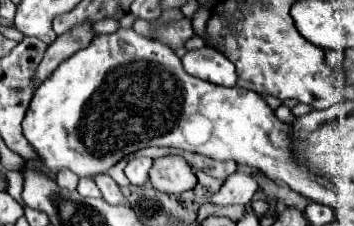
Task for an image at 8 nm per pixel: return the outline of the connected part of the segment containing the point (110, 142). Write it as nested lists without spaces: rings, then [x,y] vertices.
[[[119,28],[113,34],[97,36],[87,48],[63,60],[51,78],[35,90],[23,118],[23,134],[51,176],[67,168],[79,178],[93,178],[95,174],[105,174],[111,166],[125,158],[129,148],[141,150],[147,146],[175,146],[217,160],[235,160],[239,164],[253,166],[277,184],[287,184],[305,198],[335,208],[335,184],[319,184],[317,176],[311,176],[305,166],[295,162],[293,140],[287,136],[287,130],[289,126],[275,118],[273,110],[257,92],[241,86],[217,86],[187,74],[181,60],[169,46],[139,36],[131,28]]]

